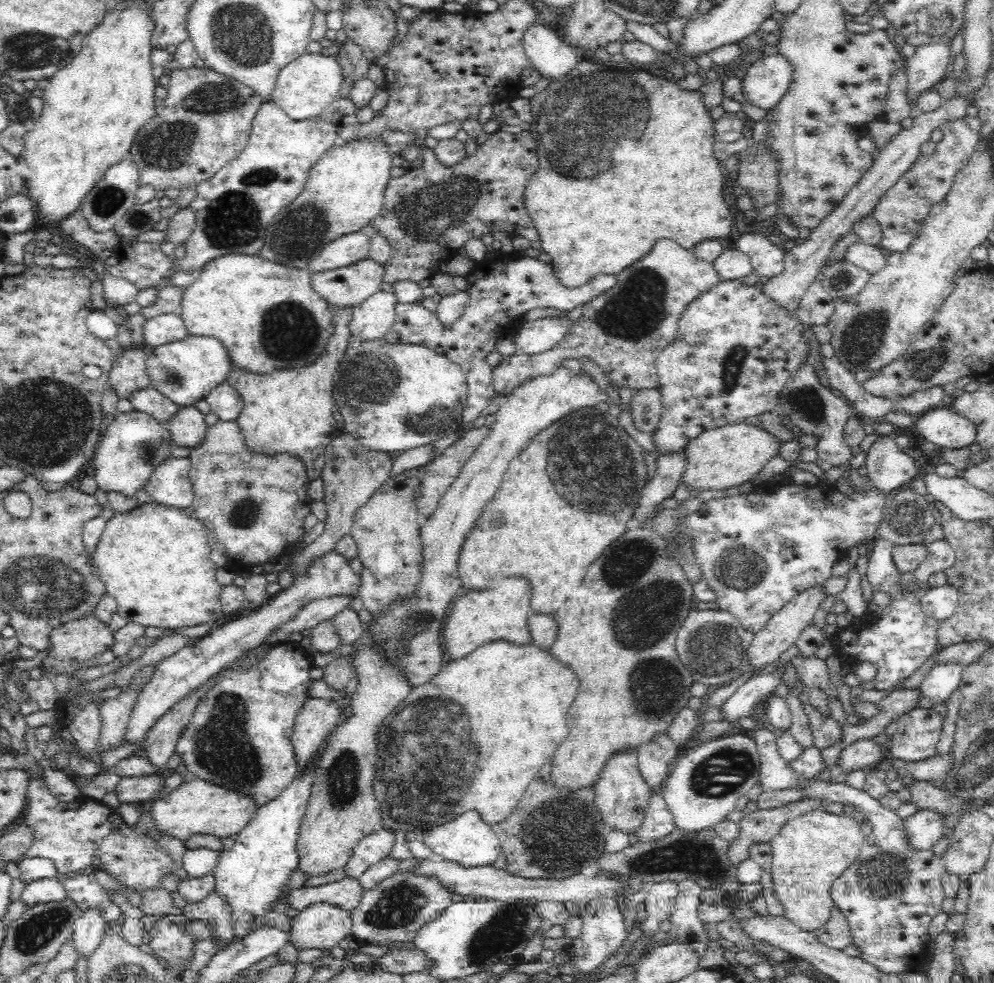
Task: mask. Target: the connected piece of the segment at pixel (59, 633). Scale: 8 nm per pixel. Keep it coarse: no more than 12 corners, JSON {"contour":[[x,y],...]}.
{"contour":[[93,612],[58,625],[41,667],[77,672],[113,650],[114,632]]}

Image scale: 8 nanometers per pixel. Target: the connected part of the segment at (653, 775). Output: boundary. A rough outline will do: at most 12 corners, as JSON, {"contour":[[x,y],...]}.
{"contour":[[666,732],[637,747],[638,768],[659,786],[682,749]]}

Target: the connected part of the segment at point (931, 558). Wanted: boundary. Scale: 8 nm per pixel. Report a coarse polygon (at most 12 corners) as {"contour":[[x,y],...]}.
{"contour":[[945,539],[928,545],[927,556],[914,570],[921,594],[934,572],[945,571],[954,562],[954,550]]}

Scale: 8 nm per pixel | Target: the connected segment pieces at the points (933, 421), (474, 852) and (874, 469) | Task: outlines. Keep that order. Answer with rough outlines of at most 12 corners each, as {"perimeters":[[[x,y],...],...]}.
{"perimeters":[[[949,406],[924,413],[916,430],[925,441],[962,449],[974,424]],[[476,811],[419,834],[438,858],[466,868],[501,860]],[[887,435],[867,452],[870,481],[890,495],[921,470]]]}

